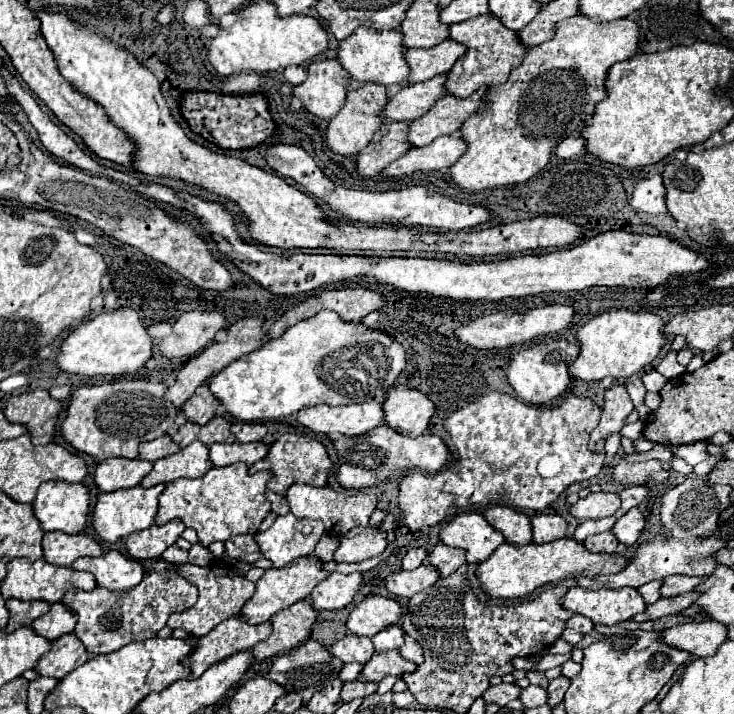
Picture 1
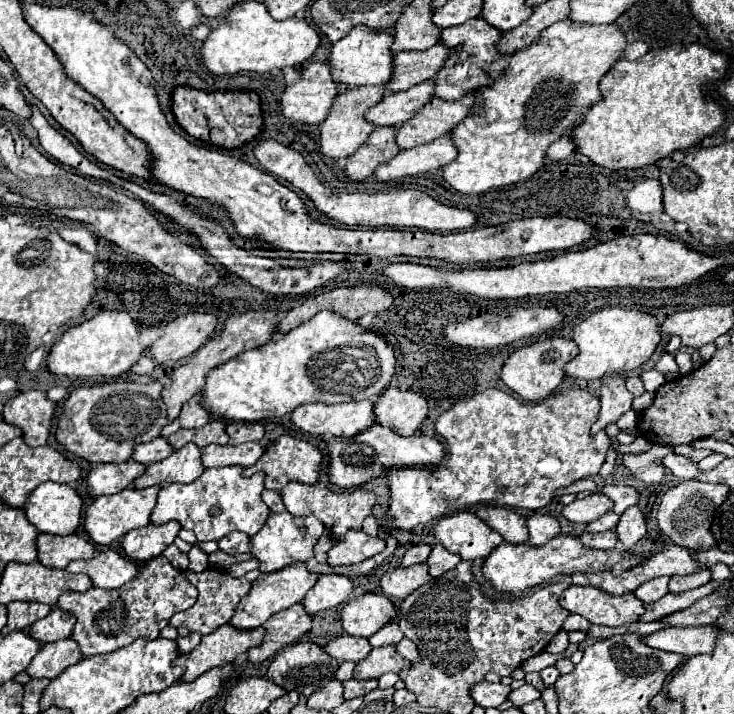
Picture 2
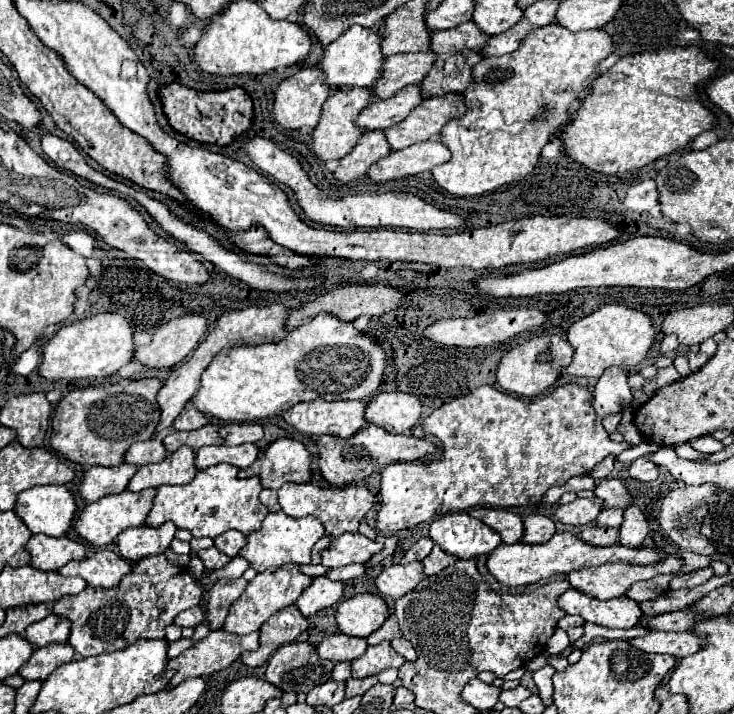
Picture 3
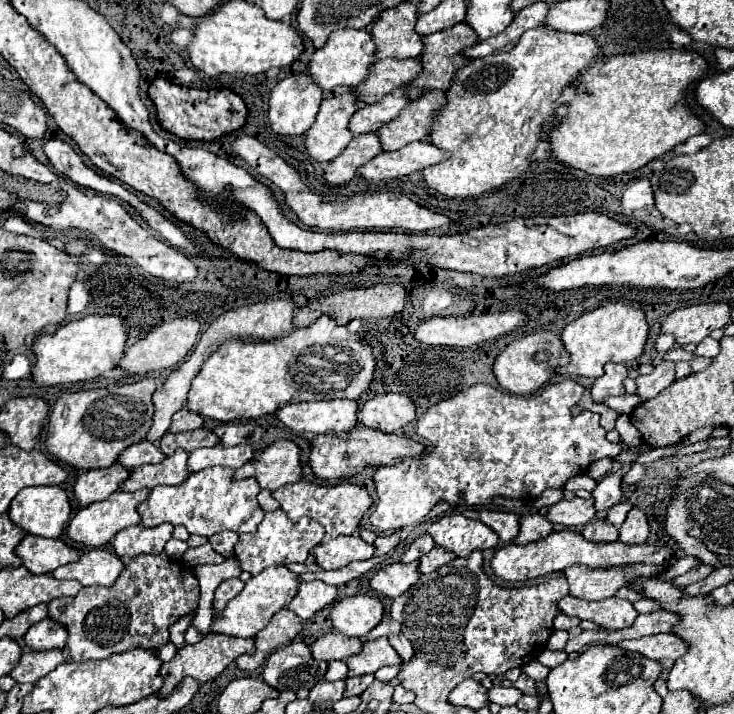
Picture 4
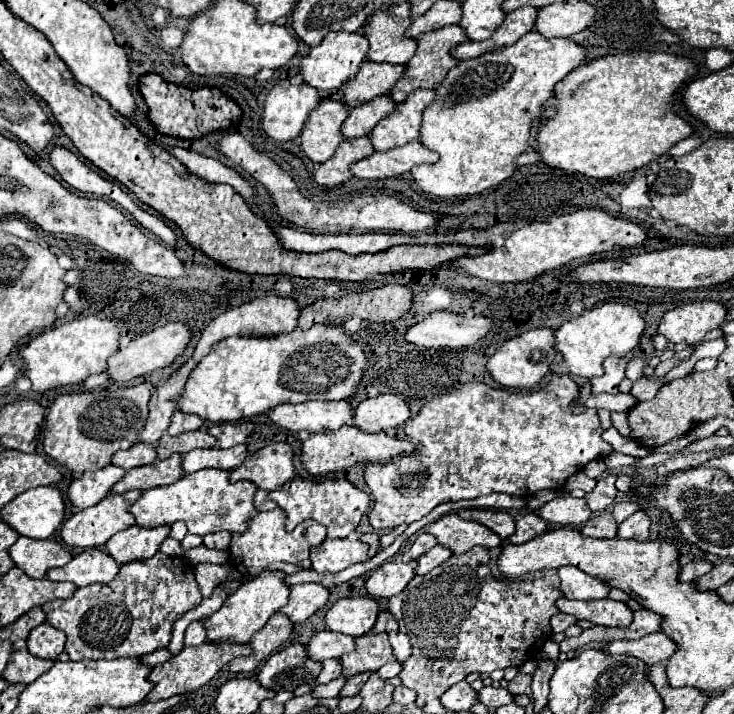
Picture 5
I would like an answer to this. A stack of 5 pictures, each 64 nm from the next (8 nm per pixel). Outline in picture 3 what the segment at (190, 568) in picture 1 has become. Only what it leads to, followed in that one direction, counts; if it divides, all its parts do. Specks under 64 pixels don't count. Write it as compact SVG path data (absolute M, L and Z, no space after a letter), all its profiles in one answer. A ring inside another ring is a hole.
M236 578L236 580L218 580L210 590L204 590L204 596L208 598L208 608L206 608L206 616L208 616L208 626L210 630L218 630L224 624L224 618L228 616L228 608L232 604L232 600L236 600L244 588L246 588L246 580L244 578ZM196 606L196 608L192 608L192 610L180 612L180 614L176 616L174 624L176 624L176 626L192 626L192 628L196 628L196 626L202 624L202 620L204 620L204 610L202 610L200 606Z

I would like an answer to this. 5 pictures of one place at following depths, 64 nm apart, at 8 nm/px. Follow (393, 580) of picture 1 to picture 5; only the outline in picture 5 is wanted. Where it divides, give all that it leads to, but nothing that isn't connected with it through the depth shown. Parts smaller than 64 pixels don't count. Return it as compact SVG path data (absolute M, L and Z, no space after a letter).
M392 560L374 570L366 580L366 592L374 598L390 598L404 590L404 586L414 578L416 562Z

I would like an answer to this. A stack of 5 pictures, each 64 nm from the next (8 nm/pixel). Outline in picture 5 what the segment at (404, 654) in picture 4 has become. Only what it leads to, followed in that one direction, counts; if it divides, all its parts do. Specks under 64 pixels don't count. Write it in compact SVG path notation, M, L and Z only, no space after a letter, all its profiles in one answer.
M388 632L388 636L390 636L390 644L392 644L392 650L394 650L396 660L398 660L398 662L406 660L406 658L408 658L408 654L412 652L408 636L406 636L406 634L402 634L402 632Z

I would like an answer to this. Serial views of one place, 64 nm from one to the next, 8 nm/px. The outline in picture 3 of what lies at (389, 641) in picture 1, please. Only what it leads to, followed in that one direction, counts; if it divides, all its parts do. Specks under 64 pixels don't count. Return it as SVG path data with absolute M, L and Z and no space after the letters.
M388 616L388 620L376 630L376 632L372 632L366 640L368 640L368 644L380 644L382 640L392 640L392 638L400 638L402 634L400 634L400 630L398 630L398 624L396 624L396 616Z

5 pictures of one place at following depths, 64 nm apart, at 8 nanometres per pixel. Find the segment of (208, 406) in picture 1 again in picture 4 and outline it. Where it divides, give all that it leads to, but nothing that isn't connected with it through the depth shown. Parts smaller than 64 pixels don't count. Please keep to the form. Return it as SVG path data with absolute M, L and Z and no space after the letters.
M186 408L178 410L174 416L172 416L172 426L170 426L170 432L176 434L176 432L188 432L188 430L196 430L204 424L204 418L200 414L194 414Z

